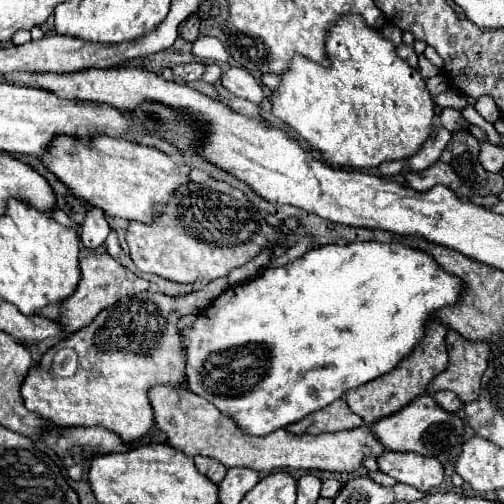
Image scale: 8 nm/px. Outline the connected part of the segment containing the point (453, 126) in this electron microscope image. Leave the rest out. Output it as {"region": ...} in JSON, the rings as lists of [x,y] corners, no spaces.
{"region":[[[442,108],[442,114],[438,116],[438,124],[446,128],[448,132],[458,132],[458,130],[470,130],[470,122],[466,122],[458,110],[454,108]]]}

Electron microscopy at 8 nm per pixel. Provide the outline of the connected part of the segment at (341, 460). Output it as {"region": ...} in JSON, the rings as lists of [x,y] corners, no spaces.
{"region":[[[158,386],[150,390],[150,402],[154,408],[156,424],[166,432],[168,442],[184,452],[186,456],[210,456],[222,462],[226,468],[242,466],[252,470],[272,472],[276,468],[304,468],[304,470],[328,470],[328,472],[346,472],[356,474],[364,468],[364,458],[382,456],[386,448],[380,444],[370,426],[362,424],[354,430],[332,432],[332,434],[292,434],[286,430],[274,430],[270,436],[248,436],[238,424],[222,414],[214,404],[202,400],[198,394],[186,390],[186,386]]]}

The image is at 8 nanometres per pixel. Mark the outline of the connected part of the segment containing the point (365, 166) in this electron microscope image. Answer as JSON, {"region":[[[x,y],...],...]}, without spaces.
{"region":[[[342,16],[330,28],[328,58],[332,66],[294,56],[294,64],[280,76],[282,84],[272,94],[272,114],[298,132],[322,158],[340,168],[370,170],[388,160],[404,160],[420,152],[434,128],[434,100],[418,70],[410,68],[396,54],[396,48],[378,30],[364,24],[362,16]]]}

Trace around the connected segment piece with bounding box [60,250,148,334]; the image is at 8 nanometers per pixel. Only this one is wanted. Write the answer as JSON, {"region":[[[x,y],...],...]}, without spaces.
{"region":[[[94,250],[88,256],[80,258],[80,270],[82,270],[82,280],[78,282],[74,296],[70,296],[70,300],[64,300],[64,314],[62,314],[60,324],[66,328],[66,334],[76,332],[78,328],[86,328],[86,324],[90,324],[94,316],[98,316],[104,308],[114,306],[120,298],[136,296],[148,290],[146,280],[138,278],[132,270],[118,264],[118,260],[114,260],[108,252]]]}

